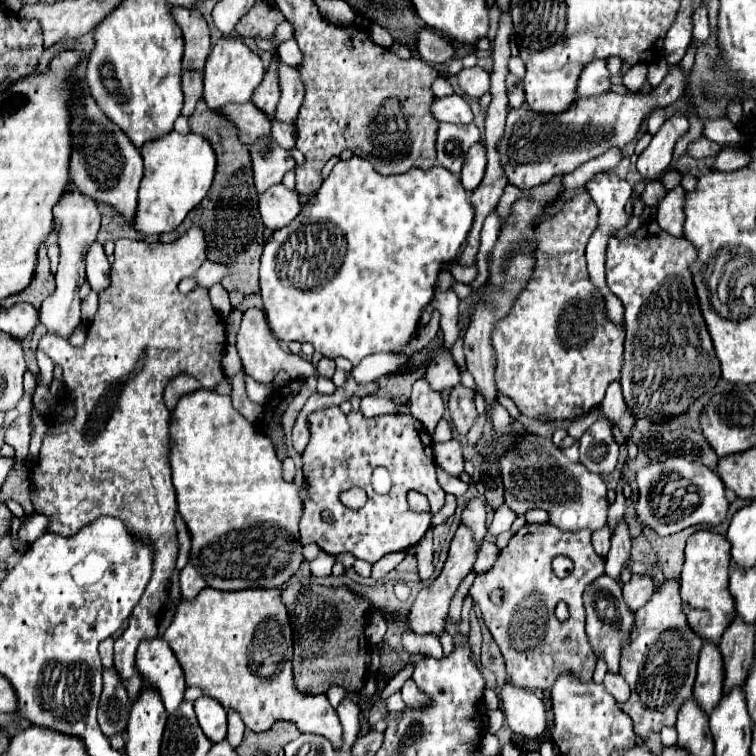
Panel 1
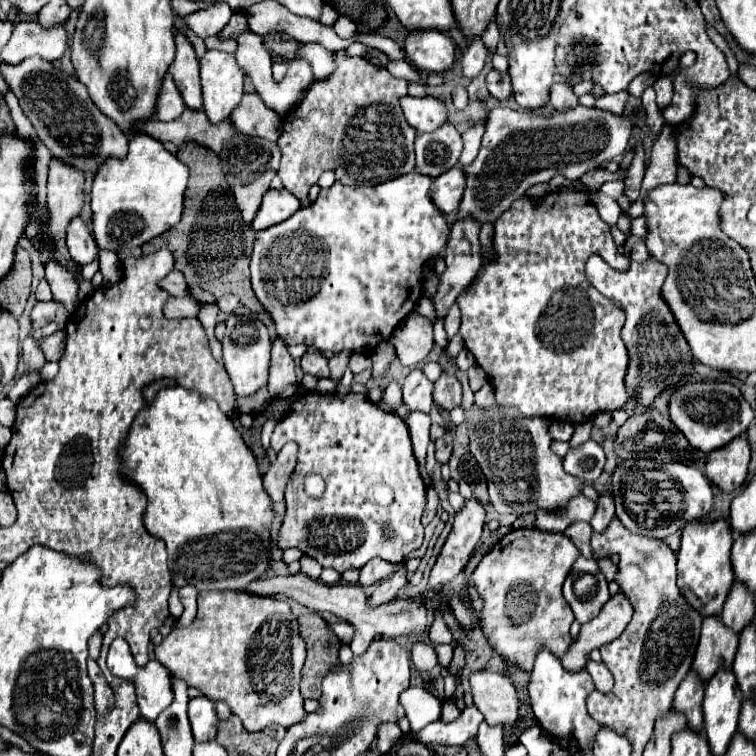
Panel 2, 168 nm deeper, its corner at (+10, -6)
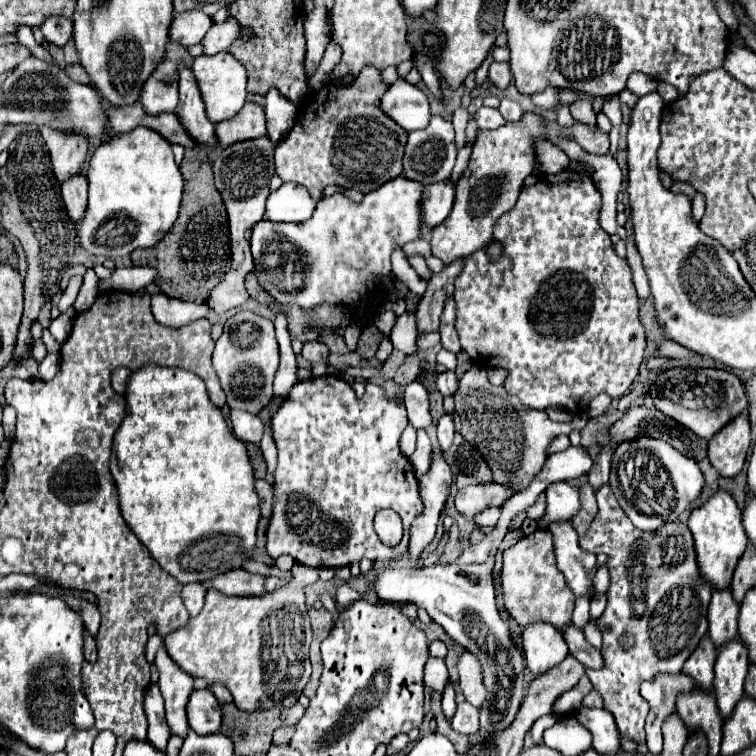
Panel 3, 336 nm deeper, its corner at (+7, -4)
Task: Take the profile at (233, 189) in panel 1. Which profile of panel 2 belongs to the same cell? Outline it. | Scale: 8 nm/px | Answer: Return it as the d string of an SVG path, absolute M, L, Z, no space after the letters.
M185 141L179 145L177 157L191 169L181 223L145 243L141 247L143 253L153 253L169 247L169 251L177 255L177 269L183 271L193 299L201 305L217 303L223 295L233 293L249 311L263 311L249 283L249 261L255 241L255 229L243 221L241 211L235 205L235 197L221 169L219 155L199 143Z

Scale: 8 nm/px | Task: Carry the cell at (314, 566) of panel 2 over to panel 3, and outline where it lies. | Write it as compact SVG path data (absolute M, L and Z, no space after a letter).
M294 565L290 581L272 593L252 595L252 597L228 597L216 589L206 593L206 605L202 613L188 619L188 623L170 635L166 635L164 645L168 655L192 677L202 677L210 683L224 683L232 697L234 705L240 711L258 711L258 709L284 709L292 705L302 693L304 685L310 679L310 657L308 647L312 641L312 629L308 621L308 607L304 589L318 581L318 569L308 569L304 565Z

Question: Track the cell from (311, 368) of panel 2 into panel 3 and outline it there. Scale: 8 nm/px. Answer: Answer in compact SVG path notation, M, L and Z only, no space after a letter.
M304 341L302 357L308 359L308 361L314 365L314 367L312 367L312 375L314 375L314 377L324 377L324 375L328 375L328 371L326 371L328 347L326 347L322 341Z

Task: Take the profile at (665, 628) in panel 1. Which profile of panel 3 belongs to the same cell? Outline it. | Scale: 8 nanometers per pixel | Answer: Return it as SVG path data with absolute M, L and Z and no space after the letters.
M604 483L596 491L598 499L598 513L590 523L590 529L580 537L580 547L588 553L606 553L608 561L606 567L610 571L610 587L606 591L608 605L604 613L596 619L596 627L602 633L602 659L604 667L600 671L586 671L588 679L592 681L594 689L604 699L604 709L608 709L618 725L622 735L628 735L636 743L644 741L644 721L648 715L648 705L640 697L640 683L652 679L656 671L682 671L684 661L690 657L692 649L700 643L704 633L708 631L708 603L712 585L700 577L700 569L696 565L696 549L690 529L680 521L668 521L662 525L662 531L640 531L636 529L622 507L618 505L616 497L608 483Z

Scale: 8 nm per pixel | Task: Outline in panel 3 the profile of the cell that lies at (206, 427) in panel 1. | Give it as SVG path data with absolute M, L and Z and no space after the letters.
M148 363L128 377L126 403L128 413L112 443L110 473L118 489L120 513L128 527L150 549L162 569L182 585L238 569L256 543L260 499L254 491L254 473L246 447L230 431L222 411L208 401L204 381L182 369Z

